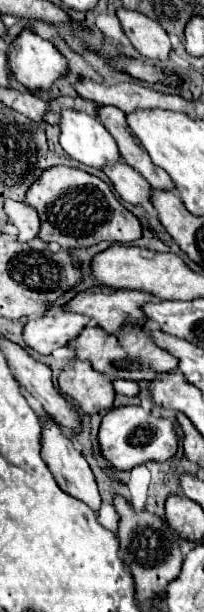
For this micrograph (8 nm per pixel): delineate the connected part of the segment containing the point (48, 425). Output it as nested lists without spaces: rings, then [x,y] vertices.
[[[45,416],[41,428],[43,428],[43,430],[41,430],[41,438],[43,438],[43,440],[41,440],[41,442],[43,442],[43,446],[41,446],[41,458],[47,462],[47,466],[49,466],[51,474],[55,476],[57,484],[59,484],[65,492],[69,492],[71,496],[83,500],[89,508],[99,510],[101,496],[99,496],[99,490],[97,490],[95,476],[93,476],[93,472],[91,472],[87,460],[83,458],[83,454],[77,450],[77,446],[73,444],[73,440],[71,440],[69,436],[65,436],[63,428],[61,428],[51,416]]]

